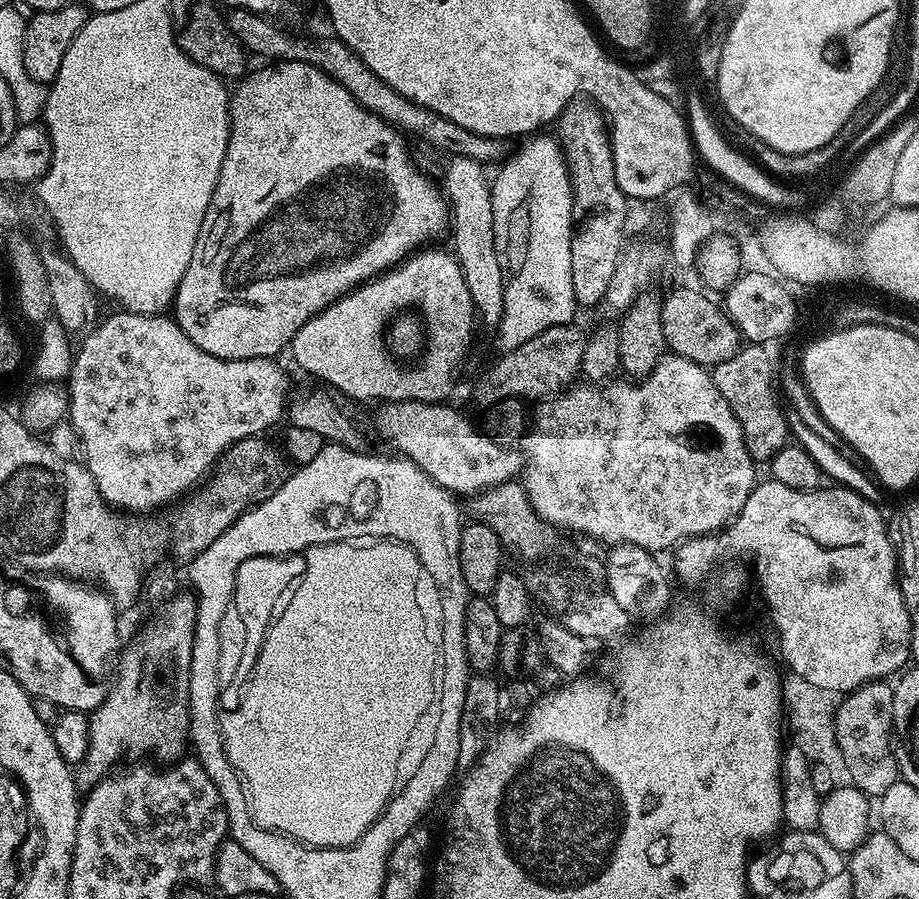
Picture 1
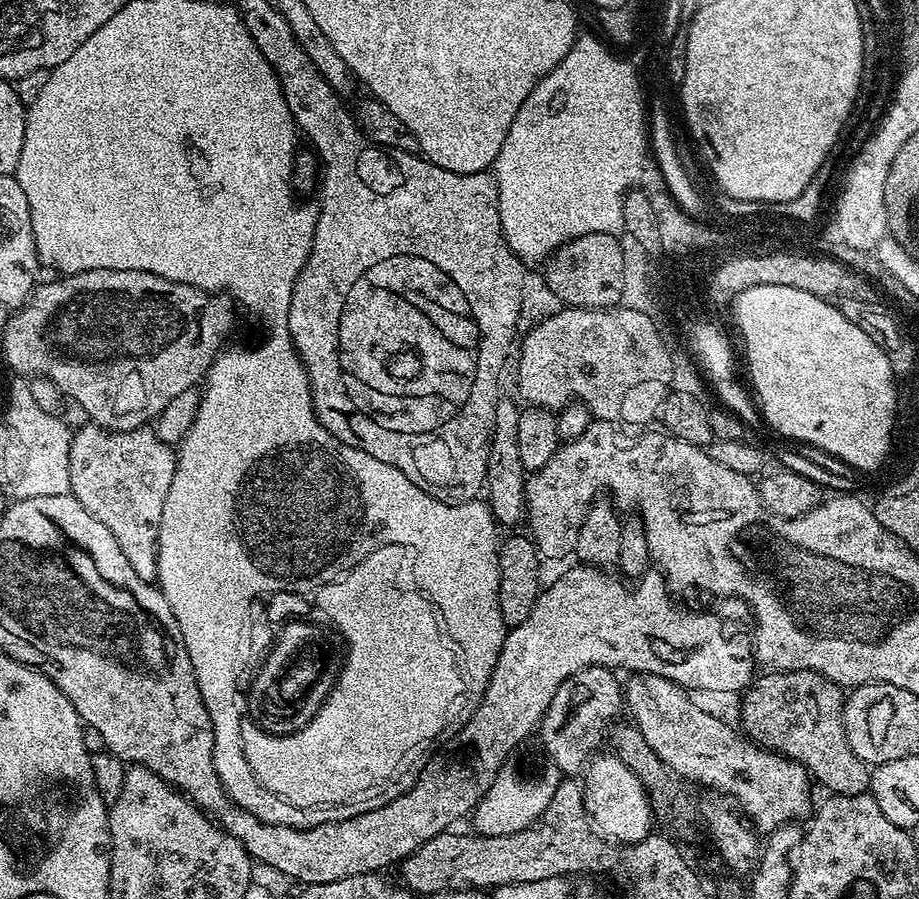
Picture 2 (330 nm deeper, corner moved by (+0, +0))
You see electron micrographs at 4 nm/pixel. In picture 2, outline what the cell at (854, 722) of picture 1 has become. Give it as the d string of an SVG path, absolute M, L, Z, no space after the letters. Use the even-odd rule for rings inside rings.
M768 670L763 674L753 679L742 696L744 705L740 708L740 720L748 739L769 752L778 752L798 762L819 787L821 784L829 788L829 793L865 795L872 787L872 774L869 764L850 750L846 738L845 689L814 670Z

